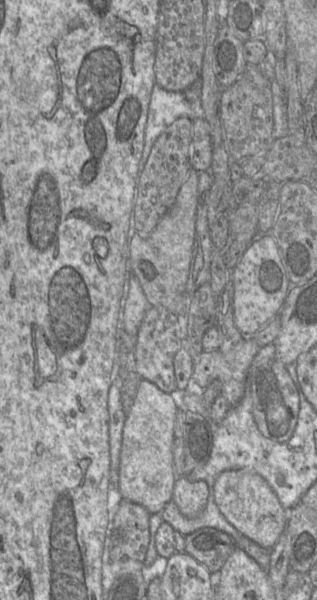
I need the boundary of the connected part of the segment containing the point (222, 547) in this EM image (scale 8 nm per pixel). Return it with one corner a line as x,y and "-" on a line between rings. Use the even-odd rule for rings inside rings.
202,528
185,536
185,553
212,575
217,575
236,549
232,537
213,528

